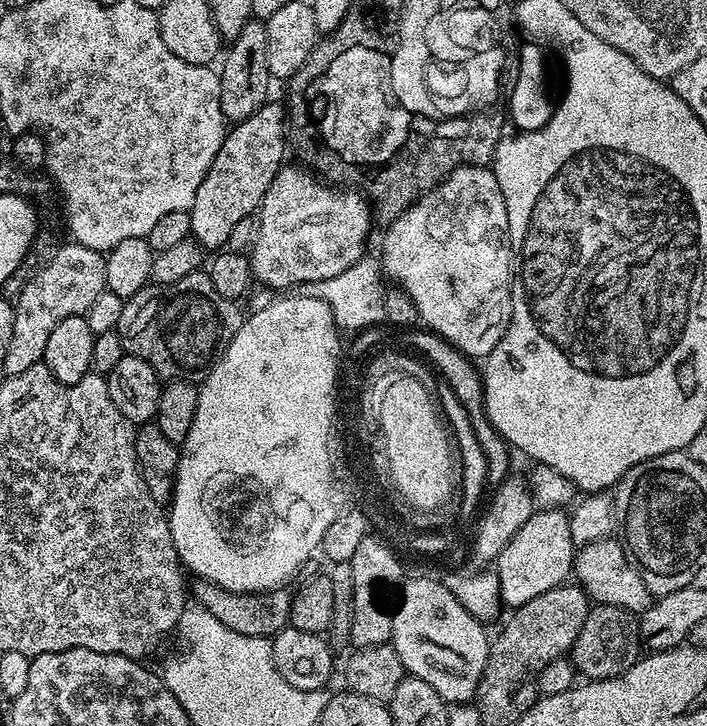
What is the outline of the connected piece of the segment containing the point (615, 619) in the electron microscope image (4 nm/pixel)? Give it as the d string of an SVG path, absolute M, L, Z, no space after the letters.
M605 604L589 607L585 624L574 639L570 651L570 659L575 671L585 681L609 680L626 674L626 670L630 670L630 666L634 666L641 655L640 622L637 613L622 610L622 606Z

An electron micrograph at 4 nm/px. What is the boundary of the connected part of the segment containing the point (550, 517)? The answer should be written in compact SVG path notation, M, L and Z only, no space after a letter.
M540 508L533 511L531 518L518 530L518 534L514 534L514 538L510 538L502 554L494 561L501 601L513 610L563 585L573 575L577 551L577 545L570 538L570 522L561 509Z

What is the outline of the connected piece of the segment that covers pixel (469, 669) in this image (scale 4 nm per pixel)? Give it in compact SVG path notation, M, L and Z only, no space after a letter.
M420 576L410 580L403 585L392 614L390 641L398 658L402 658L405 673L428 682L449 706L475 701L490 643L489 634L484 633L485 625L454 598L443 579Z

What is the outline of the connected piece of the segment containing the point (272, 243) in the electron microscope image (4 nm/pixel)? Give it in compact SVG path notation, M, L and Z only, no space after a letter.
M288 166L281 167L277 172L276 177L270 182L270 186L266 190L266 194L262 198L258 209L258 235L250 245L250 259L252 261L252 274L257 285L265 284L268 288L284 288L280 290L288 290L291 284L303 286L313 283L318 280L329 280L338 274L342 274L342 270L346 270L351 264L356 263L361 256L365 255L366 248L364 243L368 240L368 231L374 227L373 211L370 207L369 201L365 199L359 191L345 190L343 187L333 186L324 180L317 178L311 171L305 167L296 166L298 168L288 168Z

